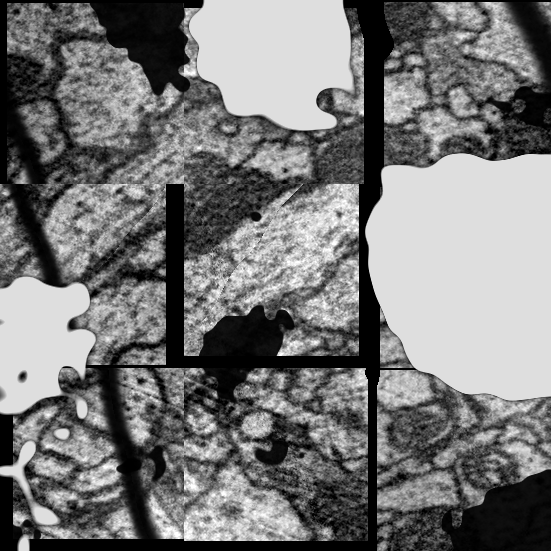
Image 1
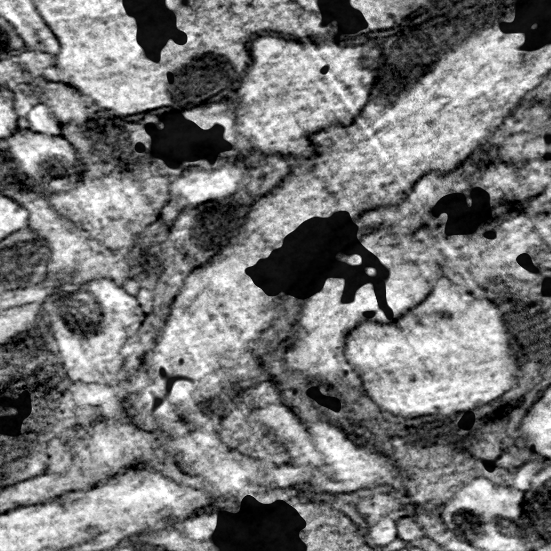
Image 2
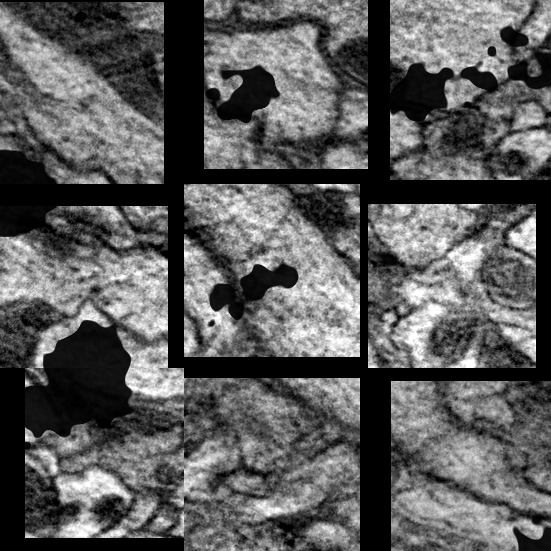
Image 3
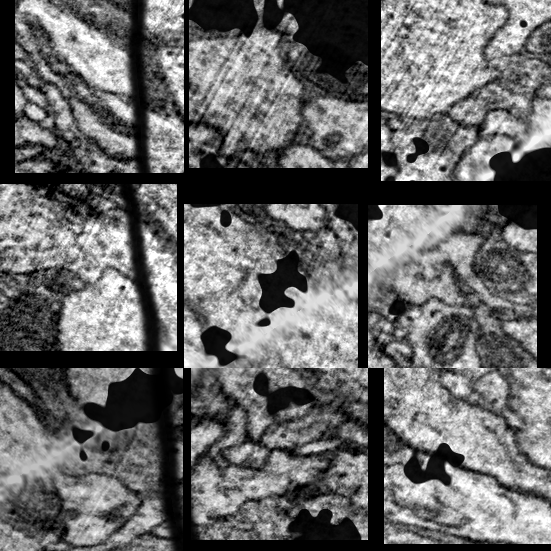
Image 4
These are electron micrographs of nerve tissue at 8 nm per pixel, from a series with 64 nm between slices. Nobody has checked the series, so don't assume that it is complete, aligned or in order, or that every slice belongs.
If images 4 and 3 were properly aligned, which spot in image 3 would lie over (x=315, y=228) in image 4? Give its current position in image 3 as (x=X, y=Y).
(x=341, y=190)

